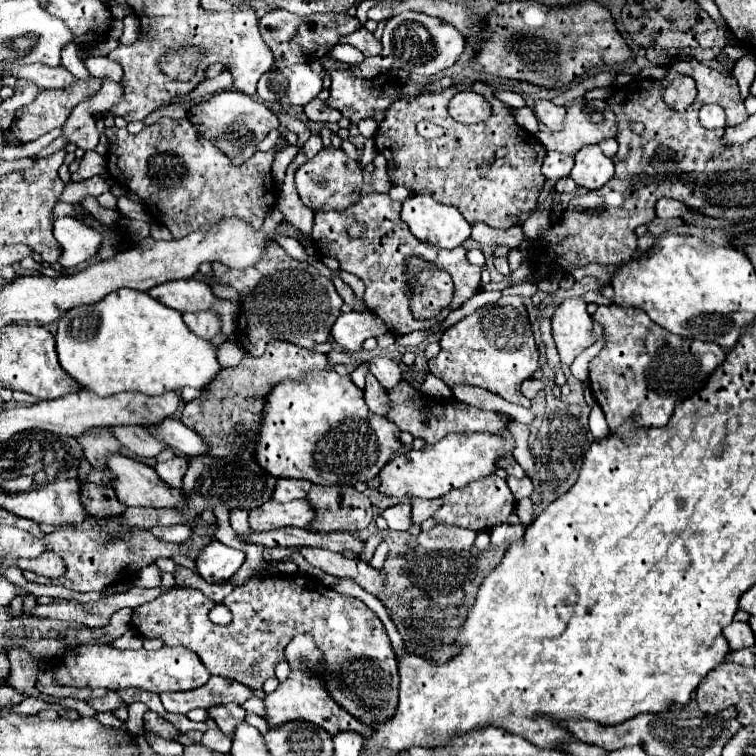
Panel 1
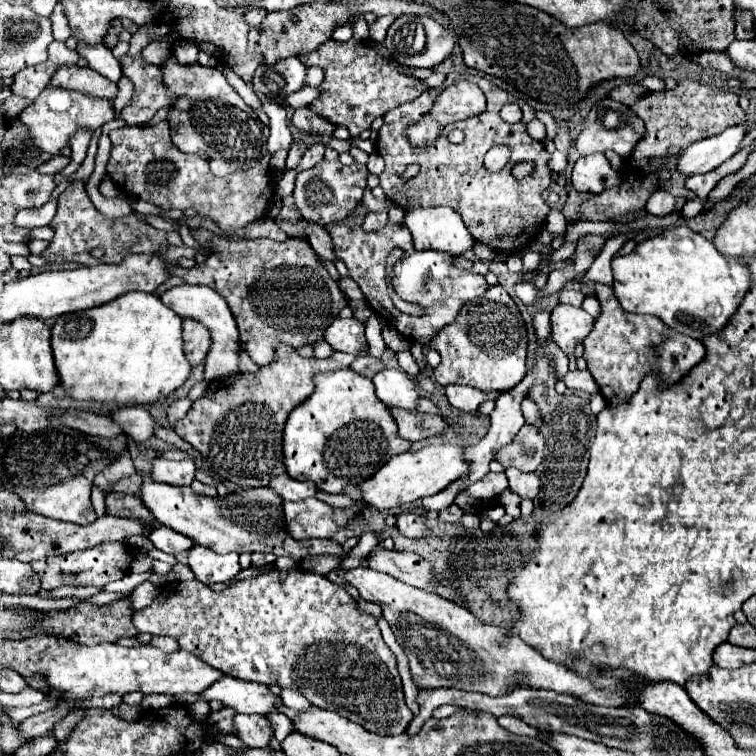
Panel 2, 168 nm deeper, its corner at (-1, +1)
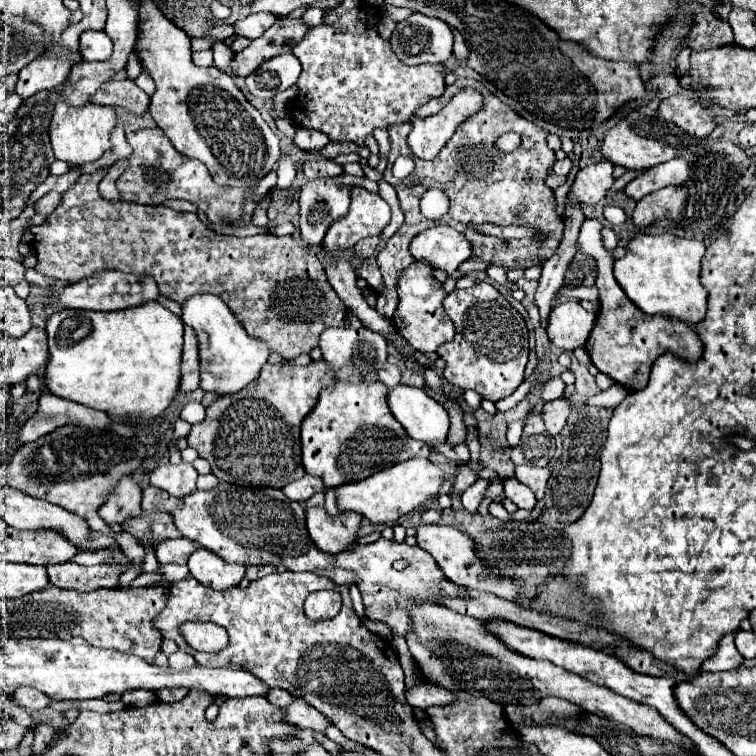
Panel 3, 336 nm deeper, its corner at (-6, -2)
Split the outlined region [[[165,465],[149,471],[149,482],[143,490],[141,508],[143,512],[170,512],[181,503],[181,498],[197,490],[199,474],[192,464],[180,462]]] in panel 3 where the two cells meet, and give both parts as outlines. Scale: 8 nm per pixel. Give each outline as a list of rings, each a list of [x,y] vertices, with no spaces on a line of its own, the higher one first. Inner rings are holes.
[[[164,461],[165,465],[156,467],[154,471],[149,471],[149,482],[155,487],[162,488],[166,493],[176,498],[183,498],[197,490],[197,481],[199,474],[192,464],[180,462],[172,464]]]
[[[149,484],[143,490],[141,508],[146,513],[170,512],[180,503],[181,498],[176,498],[166,493],[166,491],[163,491],[162,488]]]

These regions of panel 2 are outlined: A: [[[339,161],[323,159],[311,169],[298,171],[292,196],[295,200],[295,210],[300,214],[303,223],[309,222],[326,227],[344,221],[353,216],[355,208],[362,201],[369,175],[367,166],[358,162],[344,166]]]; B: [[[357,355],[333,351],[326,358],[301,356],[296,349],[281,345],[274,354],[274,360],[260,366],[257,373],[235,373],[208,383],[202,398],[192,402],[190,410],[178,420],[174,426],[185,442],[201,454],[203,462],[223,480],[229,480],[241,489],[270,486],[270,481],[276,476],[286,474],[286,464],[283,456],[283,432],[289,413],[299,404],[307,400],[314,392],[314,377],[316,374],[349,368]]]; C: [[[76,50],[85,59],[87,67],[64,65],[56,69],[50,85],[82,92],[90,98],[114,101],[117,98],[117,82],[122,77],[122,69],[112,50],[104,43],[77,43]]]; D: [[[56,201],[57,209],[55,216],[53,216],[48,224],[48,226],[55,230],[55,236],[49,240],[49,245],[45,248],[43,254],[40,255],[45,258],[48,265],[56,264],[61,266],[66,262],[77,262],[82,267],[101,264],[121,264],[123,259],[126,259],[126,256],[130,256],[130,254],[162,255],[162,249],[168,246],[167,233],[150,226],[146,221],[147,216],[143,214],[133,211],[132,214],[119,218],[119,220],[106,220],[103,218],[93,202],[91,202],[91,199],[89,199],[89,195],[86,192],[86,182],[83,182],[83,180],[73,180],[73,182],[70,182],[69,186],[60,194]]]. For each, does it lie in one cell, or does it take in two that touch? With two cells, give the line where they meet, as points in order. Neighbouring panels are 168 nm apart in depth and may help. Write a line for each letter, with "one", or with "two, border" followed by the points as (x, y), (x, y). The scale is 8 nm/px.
A: one
B: one
C: two, border (87, 67), (94, 69), (116, 83)
D: one

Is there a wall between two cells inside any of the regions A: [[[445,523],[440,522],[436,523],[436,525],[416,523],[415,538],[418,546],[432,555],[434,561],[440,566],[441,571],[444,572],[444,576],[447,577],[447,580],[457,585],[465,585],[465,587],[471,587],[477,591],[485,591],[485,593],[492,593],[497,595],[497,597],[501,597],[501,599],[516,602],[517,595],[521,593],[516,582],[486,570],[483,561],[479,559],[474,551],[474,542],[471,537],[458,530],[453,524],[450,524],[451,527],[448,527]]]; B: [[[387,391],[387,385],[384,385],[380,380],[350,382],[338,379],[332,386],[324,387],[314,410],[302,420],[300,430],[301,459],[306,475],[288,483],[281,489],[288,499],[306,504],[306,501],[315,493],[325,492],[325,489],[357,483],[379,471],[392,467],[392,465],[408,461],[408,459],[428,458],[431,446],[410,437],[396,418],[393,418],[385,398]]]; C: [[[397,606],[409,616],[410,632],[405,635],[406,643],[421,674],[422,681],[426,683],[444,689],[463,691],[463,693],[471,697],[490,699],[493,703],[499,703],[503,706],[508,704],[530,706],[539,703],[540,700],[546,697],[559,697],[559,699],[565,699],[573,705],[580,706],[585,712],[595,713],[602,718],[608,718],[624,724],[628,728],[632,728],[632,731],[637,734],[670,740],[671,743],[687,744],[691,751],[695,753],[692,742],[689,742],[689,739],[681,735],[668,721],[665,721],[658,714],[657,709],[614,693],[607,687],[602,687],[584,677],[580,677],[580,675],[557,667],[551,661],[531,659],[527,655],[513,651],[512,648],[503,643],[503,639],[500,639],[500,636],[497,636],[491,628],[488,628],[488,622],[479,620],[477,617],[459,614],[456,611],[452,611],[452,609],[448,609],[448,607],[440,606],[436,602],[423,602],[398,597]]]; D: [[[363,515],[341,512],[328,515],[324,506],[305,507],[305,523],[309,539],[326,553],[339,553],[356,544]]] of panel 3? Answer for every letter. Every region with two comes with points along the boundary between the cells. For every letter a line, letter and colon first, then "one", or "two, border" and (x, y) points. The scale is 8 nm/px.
A: one
B: two, border (306, 474), (312, 474), (320, 478), (325, 488)
C: one
D: one

